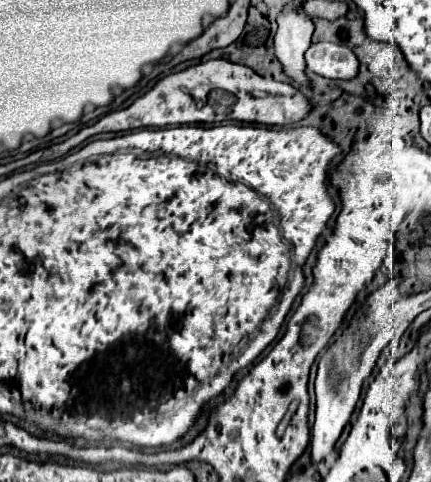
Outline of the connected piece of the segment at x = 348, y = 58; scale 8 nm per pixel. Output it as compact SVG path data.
M318 42L306 50L306 66L310 72L330 80L352 80L358 74L358 58L342 44Z

